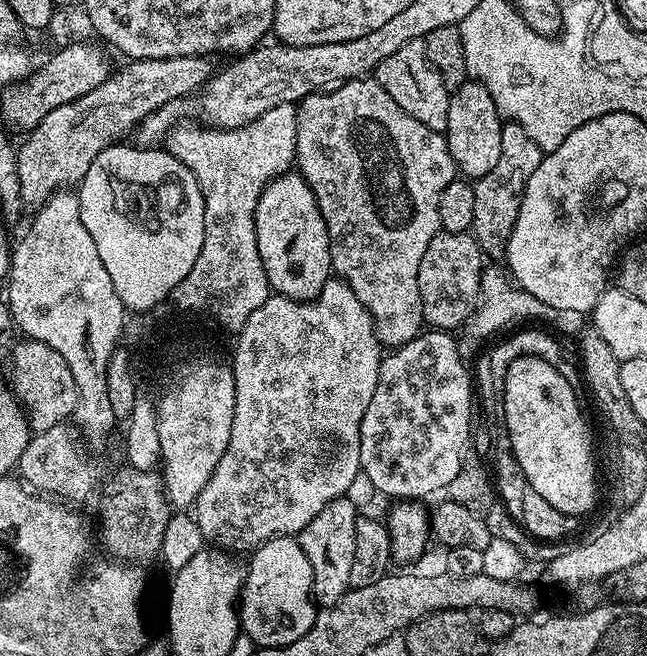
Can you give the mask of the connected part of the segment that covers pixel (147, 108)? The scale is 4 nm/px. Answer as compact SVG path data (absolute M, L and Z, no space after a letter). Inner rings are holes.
M206 56L133 60L125 63L121 72L113 71L98 90L90 90L90 94L82 94L82 98L74 102L50 110L50 114L25 135L28 137L24 145L16 148L18 186L25 205L45 204L55 192L79 185L80 180L86 178L86 170L90 170L90 162L94 162L102 150L121 143L127 132L133 133L142 118L166 106L166 102L199 92L214 75L212 63Z

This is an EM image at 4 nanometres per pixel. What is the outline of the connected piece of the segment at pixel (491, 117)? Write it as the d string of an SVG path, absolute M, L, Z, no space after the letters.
M471 78L461 88L449 95L450 110L446 114L444 135L450 146L450 154L456 163L456 171L464 178L479 178L490 174L498 157L502 155L502 130L504 124L494 106L494 98L486 86Z

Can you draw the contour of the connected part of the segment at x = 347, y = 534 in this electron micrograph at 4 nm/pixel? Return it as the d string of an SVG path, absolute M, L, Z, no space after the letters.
M341 498L330 502L321 512L314 514L310 526L298 533L302 554L310 562L312 571L312 594L315 603L327 606L338 602L350 588L350 570L354 563L354 530L358 509L354 502Z

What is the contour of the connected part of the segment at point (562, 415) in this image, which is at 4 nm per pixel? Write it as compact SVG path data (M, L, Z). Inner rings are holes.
M516 360L504 379L504 425L526 482L554 510L583 518L596 504L598 456L592 453L592 432L576 393L577 389L548 364Z

